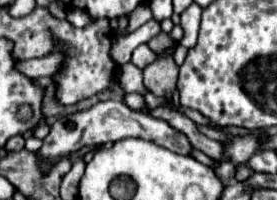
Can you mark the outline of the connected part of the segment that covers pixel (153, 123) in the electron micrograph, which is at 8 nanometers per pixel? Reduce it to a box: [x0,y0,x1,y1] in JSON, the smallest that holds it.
[39,101,193,171]

